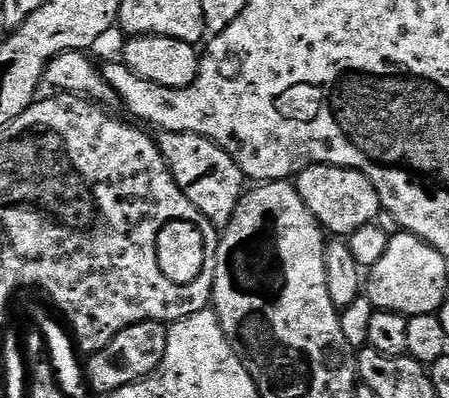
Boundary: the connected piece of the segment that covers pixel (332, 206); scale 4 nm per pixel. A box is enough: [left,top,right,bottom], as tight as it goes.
[293,163,381,237]

